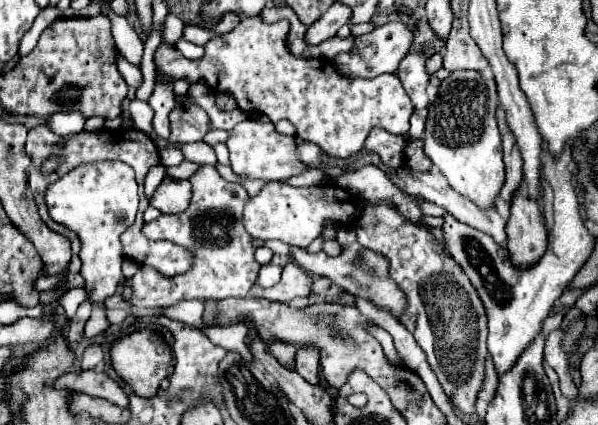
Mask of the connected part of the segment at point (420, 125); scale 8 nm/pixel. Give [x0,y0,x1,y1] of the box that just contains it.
[408,112,425,140]

